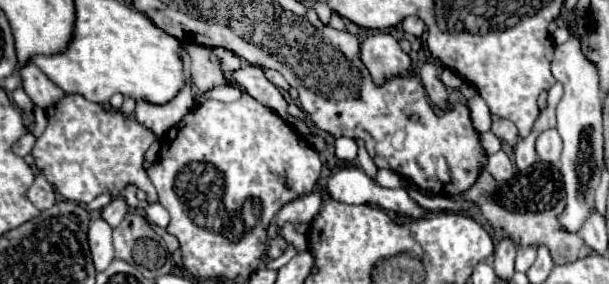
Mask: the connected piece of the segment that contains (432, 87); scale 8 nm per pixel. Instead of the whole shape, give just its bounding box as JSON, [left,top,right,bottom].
[420,63,448,107]

